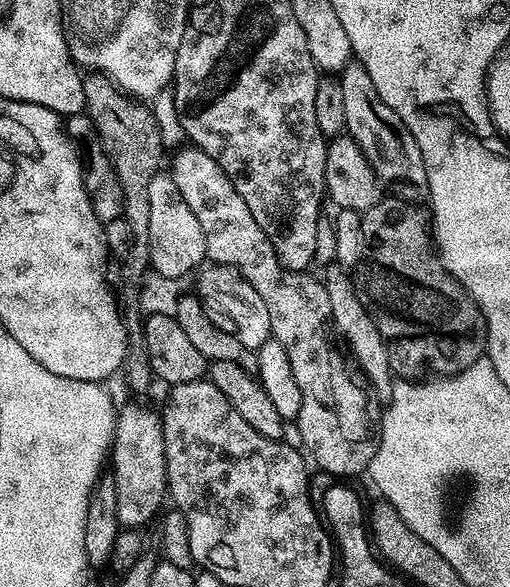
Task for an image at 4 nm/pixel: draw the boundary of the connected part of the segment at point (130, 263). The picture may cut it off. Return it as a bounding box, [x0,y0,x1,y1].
[83,74,165,394]

